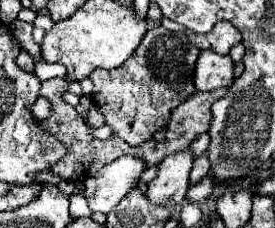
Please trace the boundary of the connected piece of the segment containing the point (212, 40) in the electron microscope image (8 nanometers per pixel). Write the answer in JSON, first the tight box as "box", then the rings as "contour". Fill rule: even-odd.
{"box":[186,21,242,55],"contour":[[[218,21],[218,25],[214,25],[214,29],[210,33],[194,33],[194,31],[186,31],[190,43],[198,45],[200,49],[212,49],[220,55],[226,55],[234,45],[238,45],[242,41],[242,35],[238,33],[238,29],[234,29],[234,25],[230,25],[228,21]]]}

